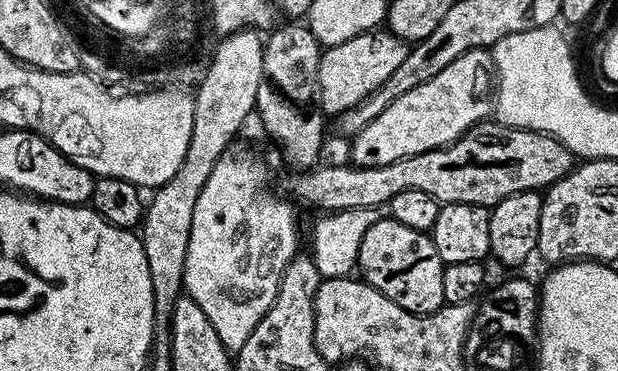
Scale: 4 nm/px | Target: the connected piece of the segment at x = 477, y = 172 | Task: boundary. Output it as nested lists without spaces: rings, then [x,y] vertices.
[[[484,121],[470,127],[457,141],[445,147],[410,155],[389,165],[361,168],[316,165],[294,176],[291,191],[296,204],[316,207],[323,211],[319,213],[387,207],[391,199],[397,197],[397,193],[405,193],[405,189],[421,189],[421,193],[429,193],[429,197],[441,205],[464,203],[490,209],[505,201],[505,197],[522,191],[542,192],[573,170],[571,161],[572,151],[552,135],[510,127],[498,121]]]

